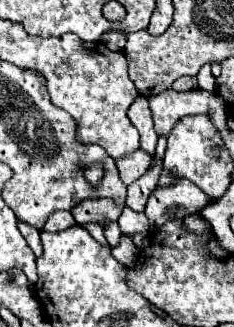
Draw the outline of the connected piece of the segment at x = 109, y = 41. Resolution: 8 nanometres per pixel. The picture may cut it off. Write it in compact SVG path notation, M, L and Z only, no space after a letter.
M121 30L109 32L107 36L103 36L103 43L110 50L124 50L127 37Z

